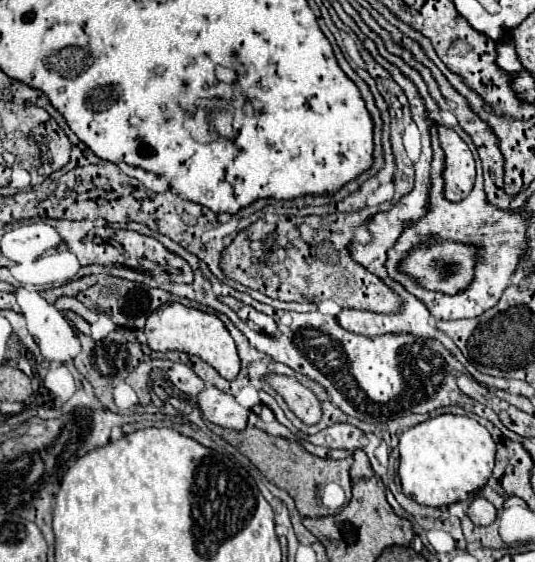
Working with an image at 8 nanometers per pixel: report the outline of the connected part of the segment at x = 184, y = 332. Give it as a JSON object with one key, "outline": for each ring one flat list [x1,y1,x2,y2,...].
{"outline":[[168,302,166,306,160,306,146,318,144,334,146,334,148,346,152,350,160,350,160,352,178,350,178,352,198,356,226,380,234,380,240,372,240,358,238,358,236,344,234,344,232,336,228,334,228,330,224,328,224,324,214,314,202,312,196,308,188,308,178,302]]}

